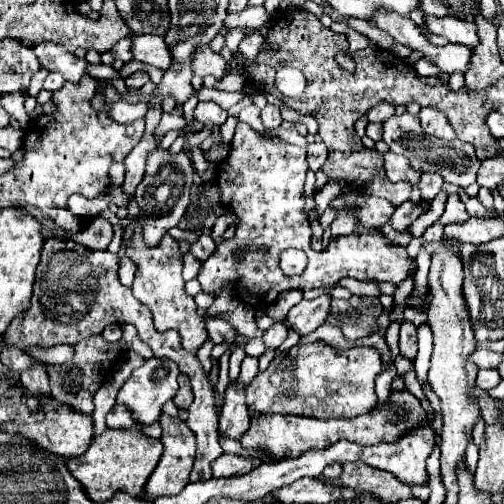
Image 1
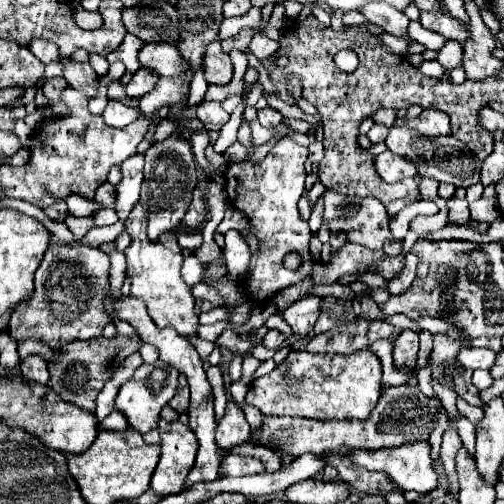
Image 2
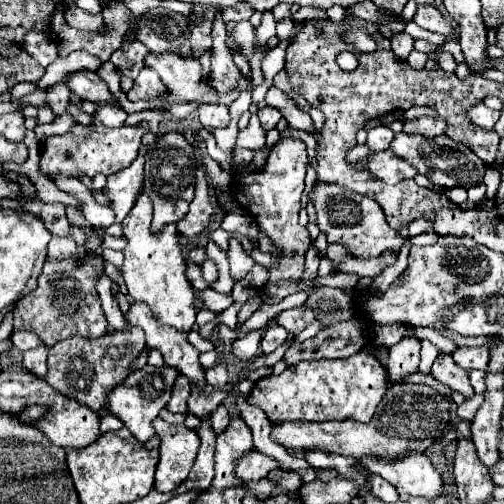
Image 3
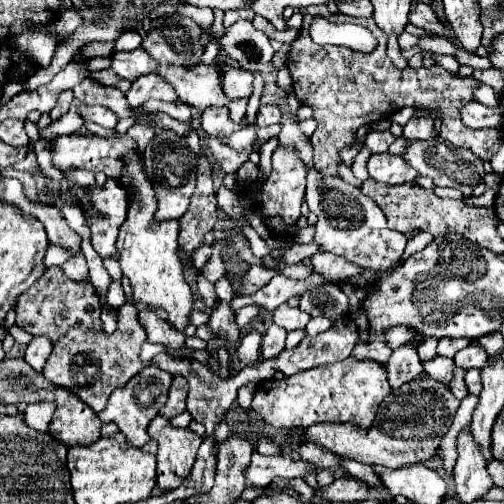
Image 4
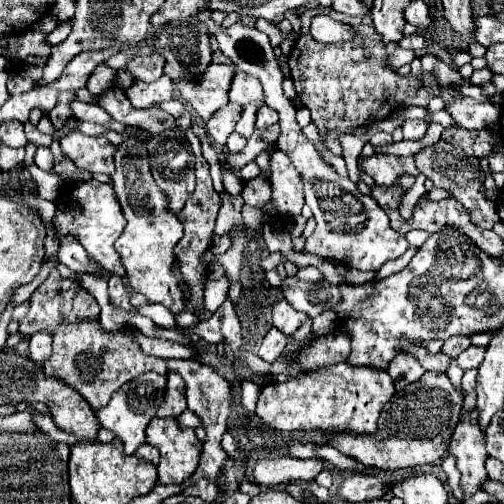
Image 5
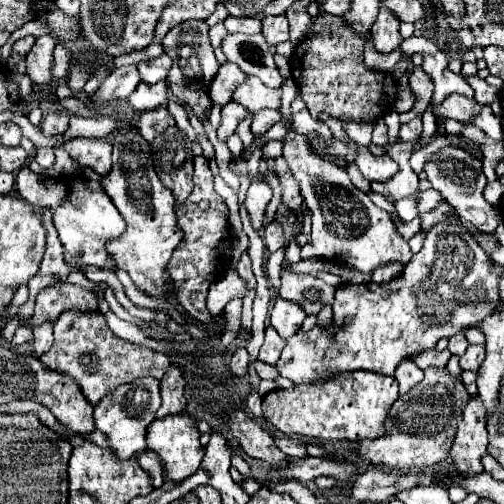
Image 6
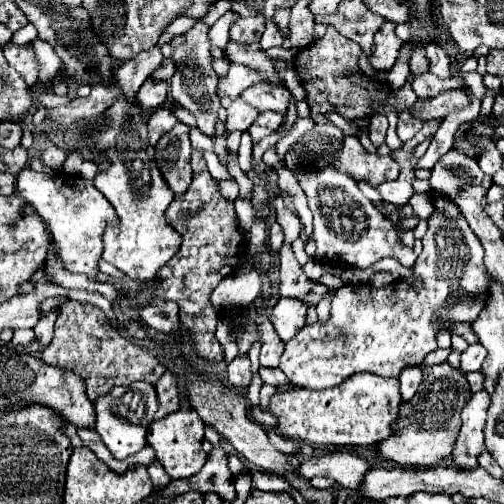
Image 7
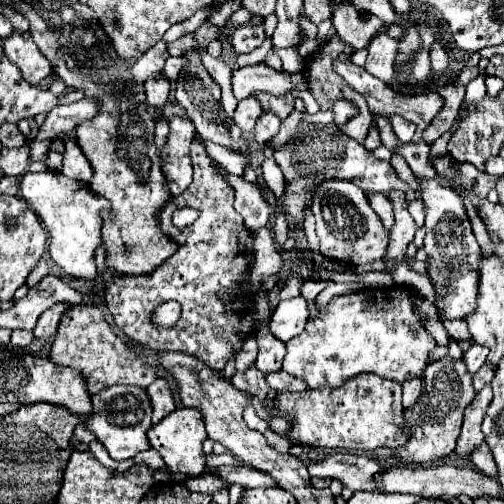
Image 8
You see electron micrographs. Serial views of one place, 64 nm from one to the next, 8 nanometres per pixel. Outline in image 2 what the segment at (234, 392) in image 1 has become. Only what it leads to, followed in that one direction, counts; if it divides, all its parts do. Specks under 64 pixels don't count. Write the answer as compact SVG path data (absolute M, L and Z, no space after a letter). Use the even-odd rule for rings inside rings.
M228 402L226 414L216 428L216 446L220 448L220 458L228 456L234 446L246 444L250 440L250 434L252 430L244 420L242 410L236 406L236 402Z

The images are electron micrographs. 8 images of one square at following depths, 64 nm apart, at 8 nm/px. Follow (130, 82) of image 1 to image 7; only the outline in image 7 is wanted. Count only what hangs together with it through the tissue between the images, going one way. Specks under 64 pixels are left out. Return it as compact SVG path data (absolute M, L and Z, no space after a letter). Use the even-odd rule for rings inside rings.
M146 80L142 84L142 88L138 90L138 102L148 108L148 110L156 110L160 106L164 106L168 100L168 84L162 80Z

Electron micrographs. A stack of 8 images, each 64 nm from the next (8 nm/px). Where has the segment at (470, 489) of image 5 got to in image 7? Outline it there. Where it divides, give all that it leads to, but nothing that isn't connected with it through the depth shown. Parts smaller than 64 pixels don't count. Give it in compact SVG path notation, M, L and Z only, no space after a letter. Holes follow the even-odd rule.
M476 392L468 400L462 410L462 428L456 440L456 448L452 452L452 460L456 466L474 470L478 468L478 454L484 450L484 420L486 410L490 406L488 392Z

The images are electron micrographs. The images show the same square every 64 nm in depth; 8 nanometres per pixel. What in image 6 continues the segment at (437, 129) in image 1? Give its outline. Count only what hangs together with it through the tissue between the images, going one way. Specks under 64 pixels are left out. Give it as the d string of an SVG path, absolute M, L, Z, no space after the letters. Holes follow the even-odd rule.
M414 118L408 124L400 126L400 140L416 140L422 133L422 121L420 118Z

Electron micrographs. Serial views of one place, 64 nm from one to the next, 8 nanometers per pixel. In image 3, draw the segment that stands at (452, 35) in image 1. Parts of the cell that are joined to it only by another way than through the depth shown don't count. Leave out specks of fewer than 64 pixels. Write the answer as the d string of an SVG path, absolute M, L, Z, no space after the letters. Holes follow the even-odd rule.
M418 6L414 22L430 32L438 32L442 36L454 34L454 28L448 24L448 20L434 8L434 6Z

